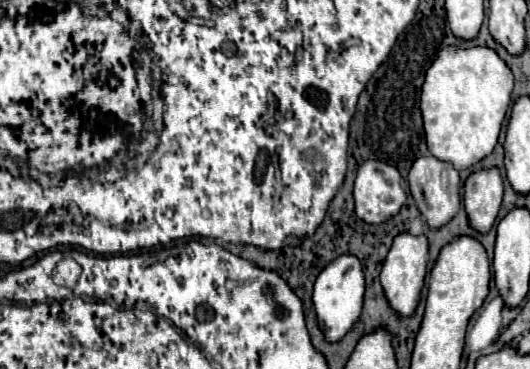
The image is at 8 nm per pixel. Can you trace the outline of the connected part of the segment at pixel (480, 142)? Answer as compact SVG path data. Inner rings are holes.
M460 44L442 46L432 58L420 90L420 112L422 112L428 150L440 160L450 160L458 170L470 168L482 158L486 158L498 142L498 134L510 104L512 86L514 86L512 70L498 56L496 50L488 46L466 46L466 48L462 48Z

